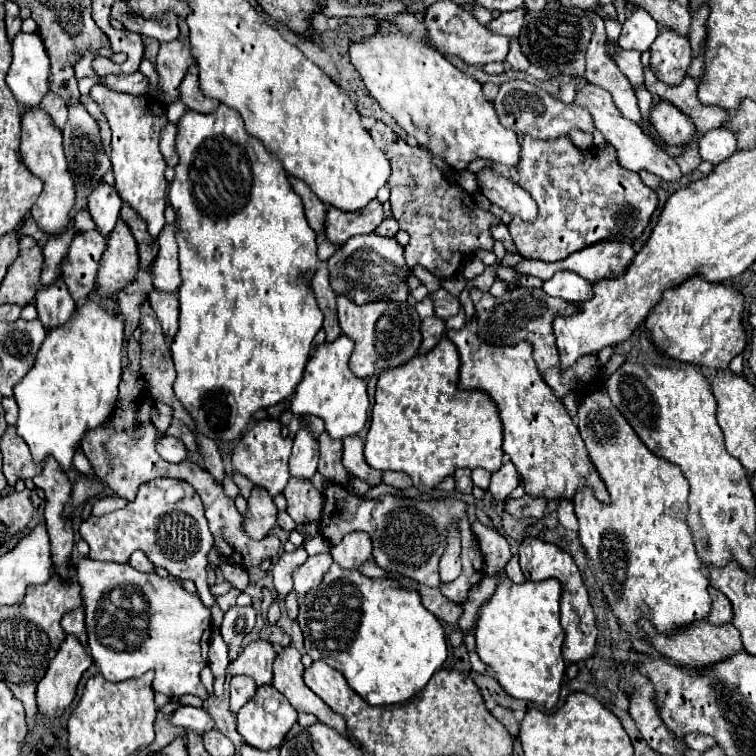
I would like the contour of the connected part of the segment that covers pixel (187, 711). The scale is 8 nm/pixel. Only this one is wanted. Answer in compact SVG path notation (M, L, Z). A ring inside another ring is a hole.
M180 706L172 714L172 724L196 732L208 732L214 728L214 720L210 718L210 714L204 708L194 708L194 706Z

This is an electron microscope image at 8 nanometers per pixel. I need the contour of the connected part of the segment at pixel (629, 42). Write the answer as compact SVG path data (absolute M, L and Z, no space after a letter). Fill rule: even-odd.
M634 6L632 16L622 26L622 34L620 34L618 44L624 50L646 52L646 50L650 50L656 36L658 36L656 20L652 20L652 16L648 16L644 10Z

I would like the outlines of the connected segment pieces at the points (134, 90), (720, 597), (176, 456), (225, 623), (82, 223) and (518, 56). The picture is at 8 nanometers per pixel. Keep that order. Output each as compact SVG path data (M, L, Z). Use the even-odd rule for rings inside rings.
M132 72L132 74L110 74L102 80L104 86L118 90L118 92L128 92L128 94L148 94L148 80L142 72Z
M712 588L712 614L710 614L708 622L722 626L722 624L732 622L732 618L734 618L734 612L732 612L730 600L720 590Z
M162 436L156 442L156 452L160 452L160 458L164 458L166 462L180 462L186 458L184 444L174 436Z
M232 606L224 614L220 634L230 648L230 654L228 654L230 660L234 660L240 654L240 642L254 628L254 618L256 618L256 612L252 606Z
M80 210L76 216L74 216L74 230L76 232L84 232L84 230L92 230L96 228L94 220L90 218L90 214L86 210Z
M516 38L512 40L512 48L510 48L510 52L508 52L506 62L508 62L508 66L510 66L510 68L514 68L514 70L526 70L526 68L530 66L528 58L524 58L524 56L522 56L522 50L520 50L520 44L518 44L518 40L516 40Z

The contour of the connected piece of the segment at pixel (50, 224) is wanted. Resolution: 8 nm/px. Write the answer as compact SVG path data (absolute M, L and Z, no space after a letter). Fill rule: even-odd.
M24 108L22 112L20 158L24 166L44 182L44 190L30 210L32 218L48 236L60 234L70 222L70 210L74 206L74 184L68 172L64 150L62 150L62 132L56 128L50 114L44 112L42 108Z

